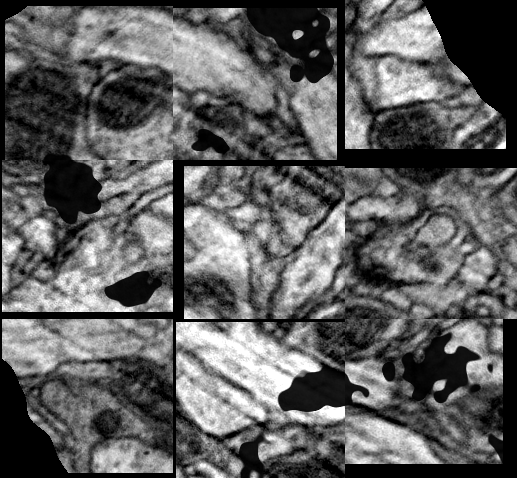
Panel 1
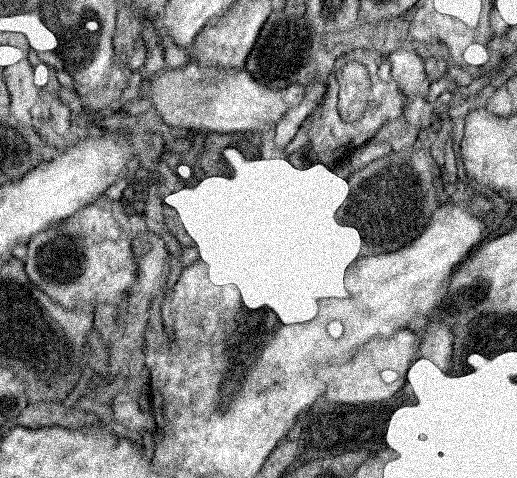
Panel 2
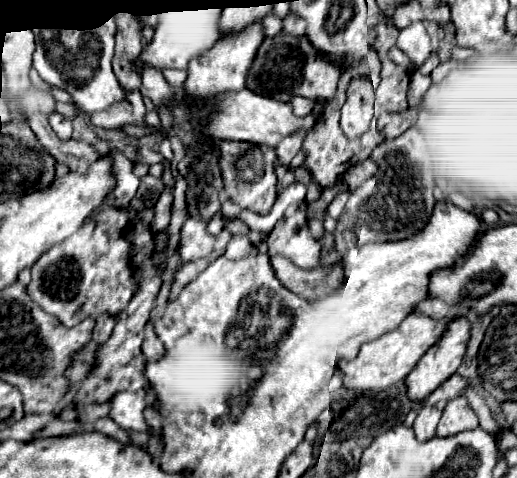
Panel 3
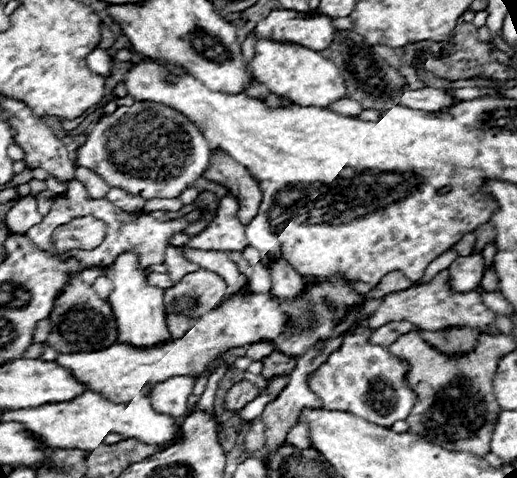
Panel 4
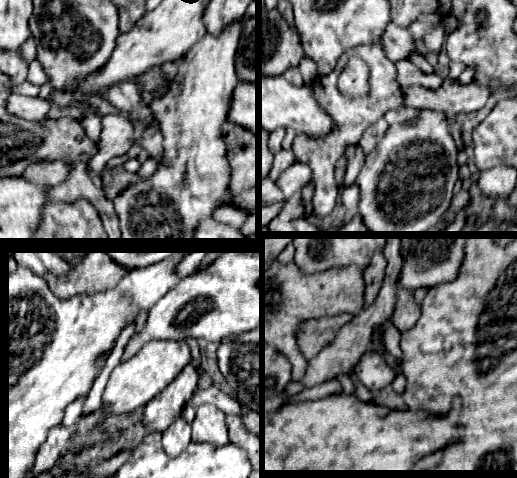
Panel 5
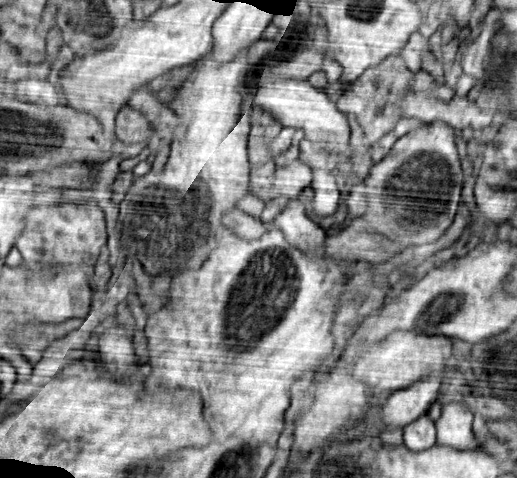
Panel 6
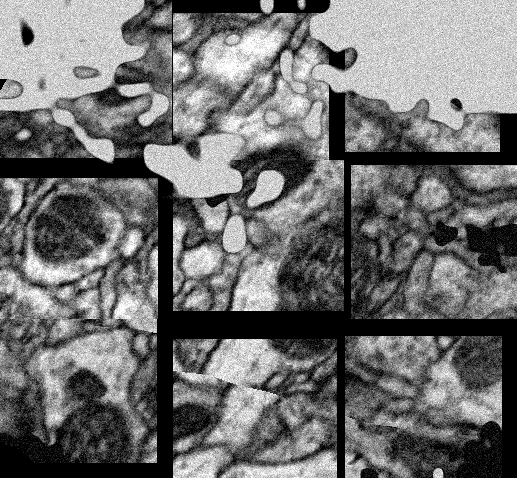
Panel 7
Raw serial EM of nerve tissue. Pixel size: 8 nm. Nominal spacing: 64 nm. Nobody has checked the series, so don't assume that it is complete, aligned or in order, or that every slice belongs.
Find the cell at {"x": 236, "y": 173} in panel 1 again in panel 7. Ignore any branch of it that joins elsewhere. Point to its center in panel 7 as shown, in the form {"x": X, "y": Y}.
{"x": 254, "y": 230}

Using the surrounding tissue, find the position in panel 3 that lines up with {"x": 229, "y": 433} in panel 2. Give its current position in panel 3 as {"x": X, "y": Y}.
{"x": 241, "y": 441}

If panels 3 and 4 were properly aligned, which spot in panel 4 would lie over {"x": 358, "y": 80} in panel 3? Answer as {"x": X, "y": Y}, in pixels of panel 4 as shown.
{"x": 56, "y": 250}

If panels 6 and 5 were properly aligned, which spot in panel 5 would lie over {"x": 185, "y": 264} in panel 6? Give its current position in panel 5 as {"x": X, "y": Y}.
{"x": 441, "y": 279}

